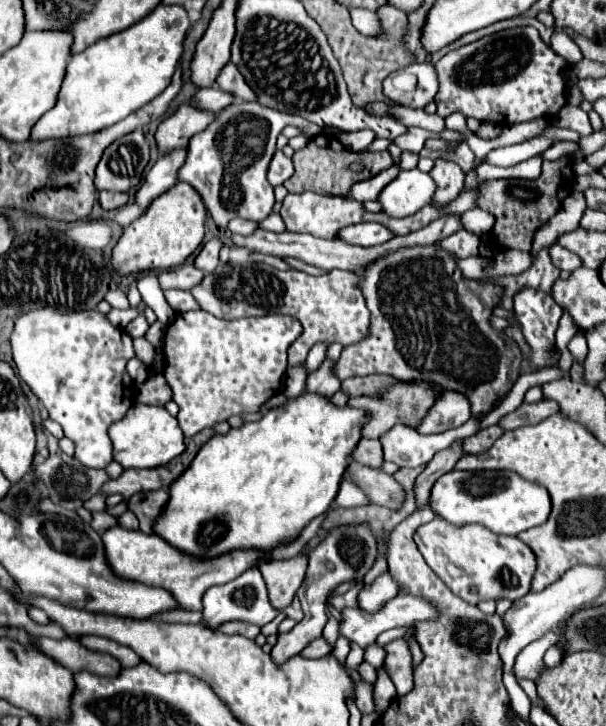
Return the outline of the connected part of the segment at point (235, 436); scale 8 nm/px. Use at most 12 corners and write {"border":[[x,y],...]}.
{"border":[[305,392],[203,444],[155,534],[293,542],[369,414]]}

